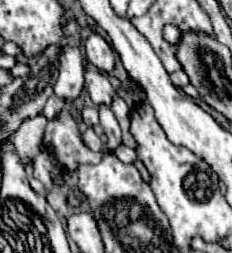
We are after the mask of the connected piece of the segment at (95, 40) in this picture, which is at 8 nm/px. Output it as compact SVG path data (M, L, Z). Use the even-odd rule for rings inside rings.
M91 34L85 40L85 56L87 62L93 64L103 74L109 74L115 66L115 52L99 34Z

